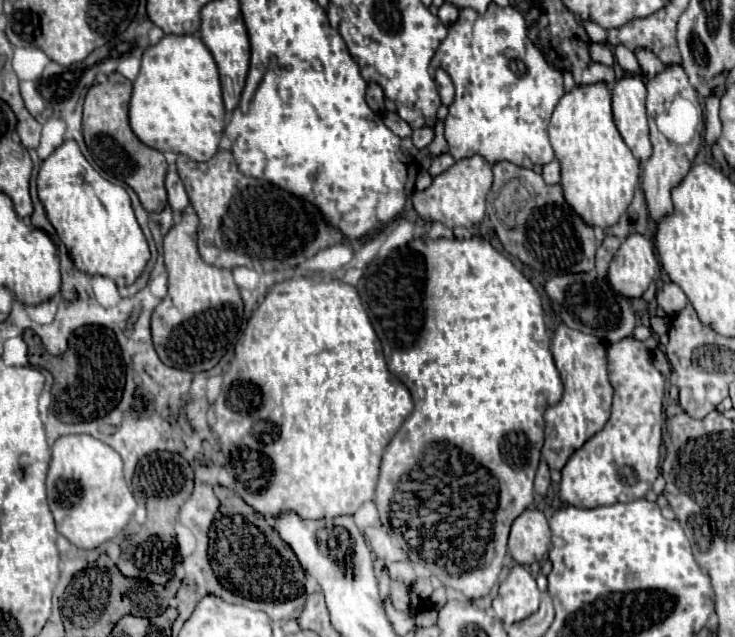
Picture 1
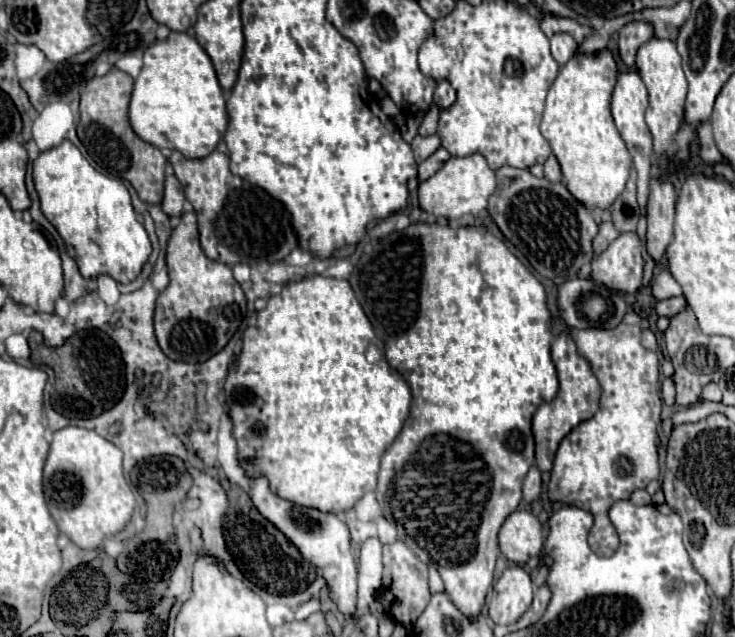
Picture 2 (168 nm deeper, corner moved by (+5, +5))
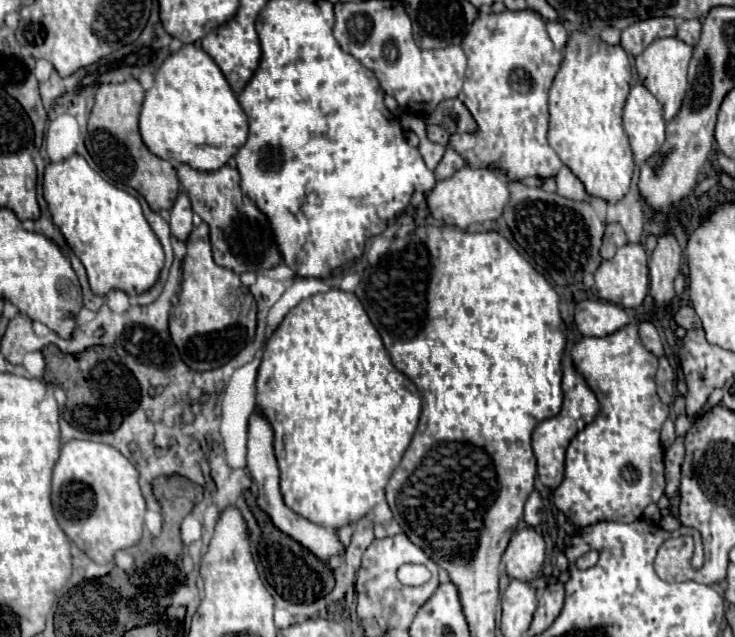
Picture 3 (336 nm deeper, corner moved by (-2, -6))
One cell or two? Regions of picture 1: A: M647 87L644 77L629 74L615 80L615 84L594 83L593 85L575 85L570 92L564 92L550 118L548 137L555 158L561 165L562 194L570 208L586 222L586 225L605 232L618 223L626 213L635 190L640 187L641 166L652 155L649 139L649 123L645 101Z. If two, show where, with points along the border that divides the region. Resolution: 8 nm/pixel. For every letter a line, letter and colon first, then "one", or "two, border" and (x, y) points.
A: two, border (612, 85), (610, 87), (610, 106), (613, 123), (623, 142), (641, 165)

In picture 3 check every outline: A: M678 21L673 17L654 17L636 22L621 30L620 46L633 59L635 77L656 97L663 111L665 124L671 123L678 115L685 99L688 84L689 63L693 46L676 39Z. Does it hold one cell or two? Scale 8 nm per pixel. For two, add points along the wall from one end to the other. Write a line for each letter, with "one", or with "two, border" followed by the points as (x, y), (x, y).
A: two, border (674, 36), (656, 38), (633, 59)

